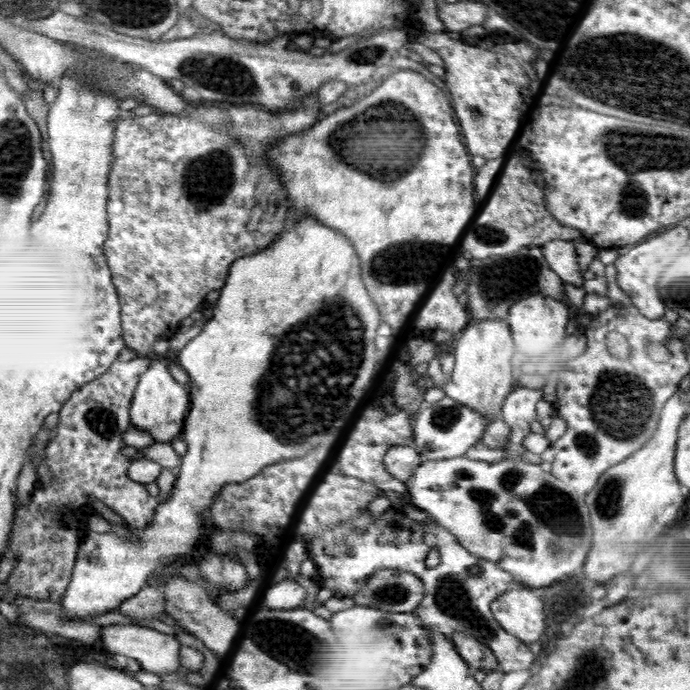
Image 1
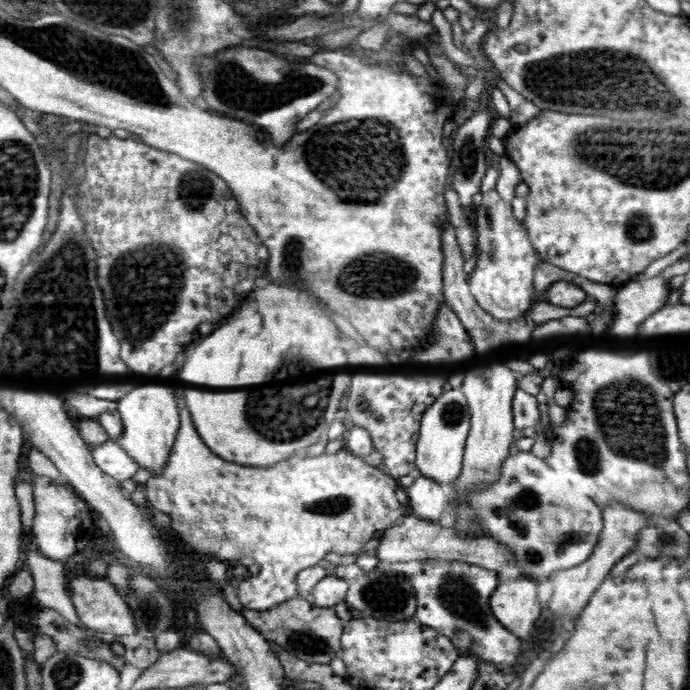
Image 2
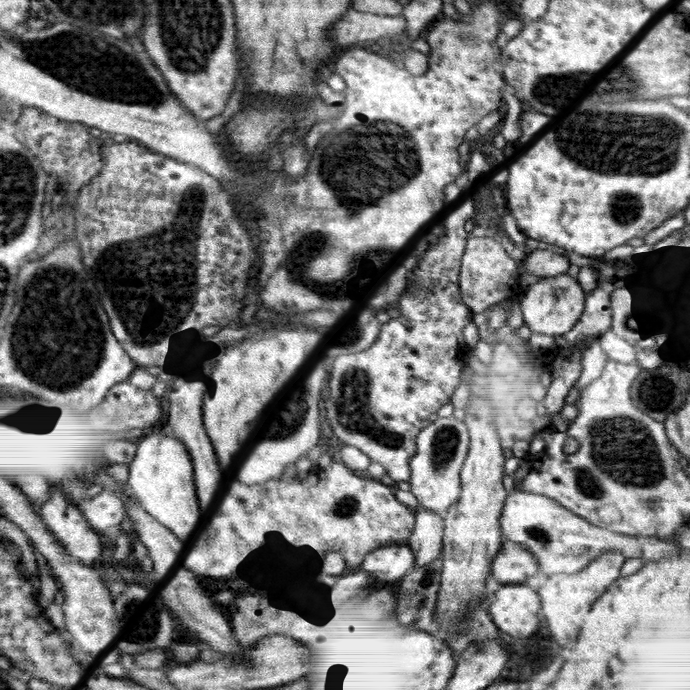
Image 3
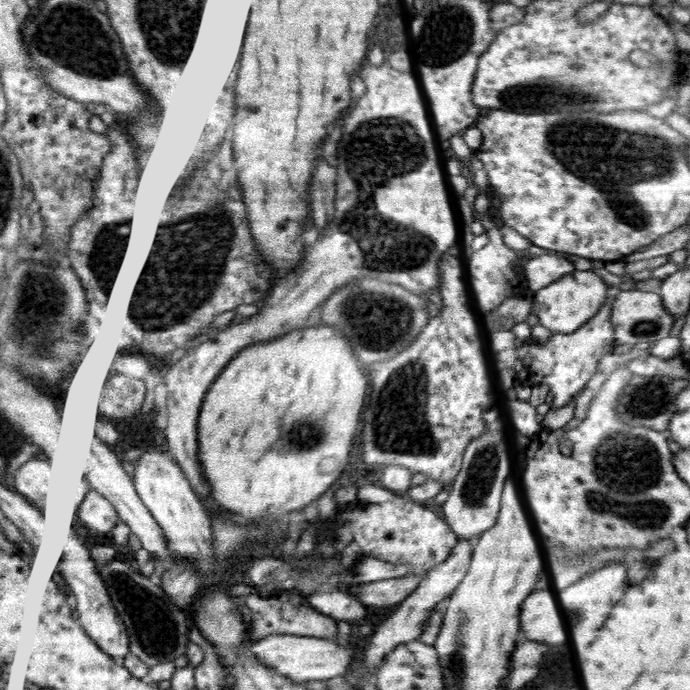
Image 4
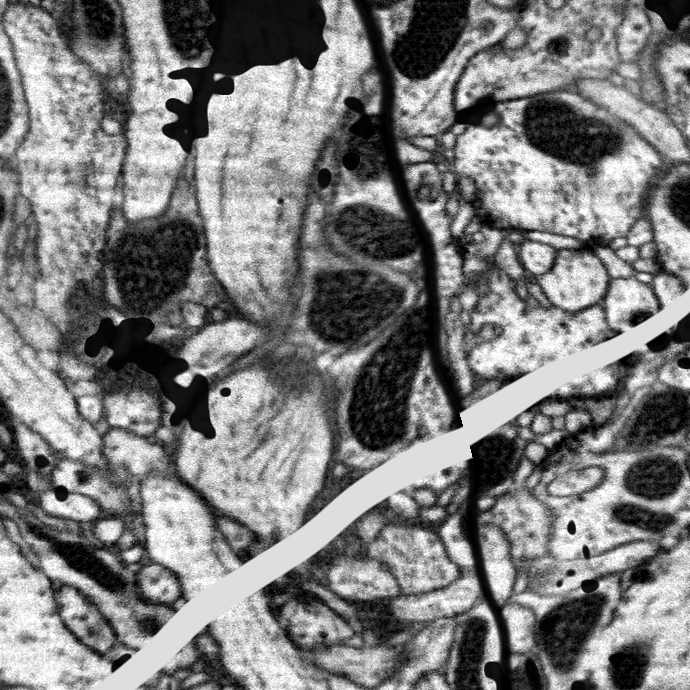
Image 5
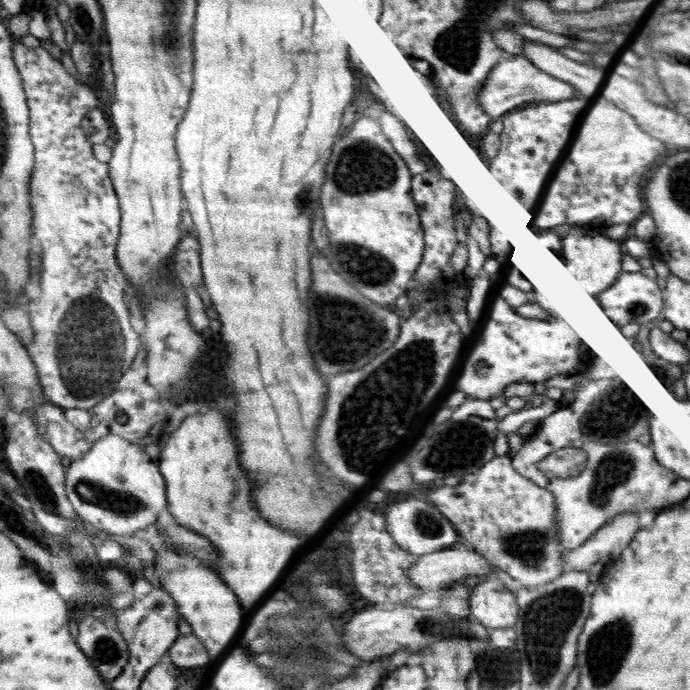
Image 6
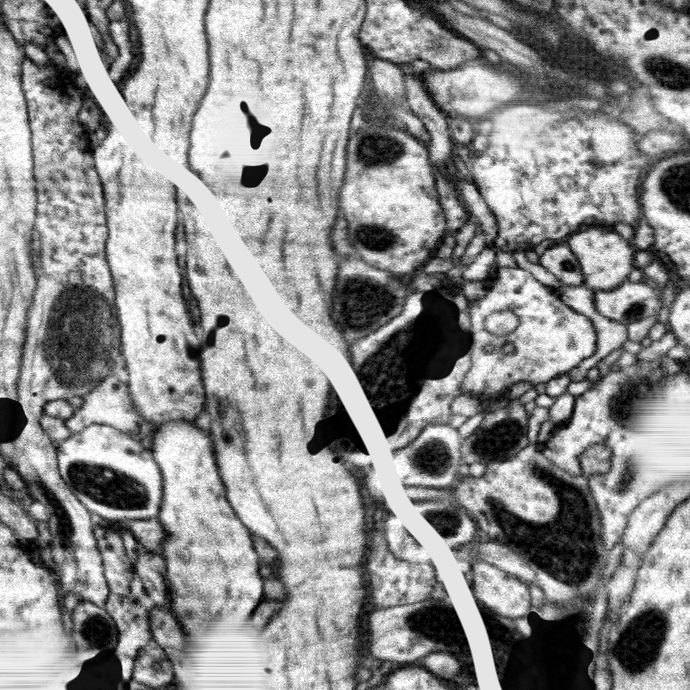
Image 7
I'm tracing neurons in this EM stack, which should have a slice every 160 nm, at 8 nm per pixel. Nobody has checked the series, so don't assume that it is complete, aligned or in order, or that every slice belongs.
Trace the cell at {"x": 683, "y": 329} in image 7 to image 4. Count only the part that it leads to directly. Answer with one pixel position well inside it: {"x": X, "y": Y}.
{"x": 680, "y": 288}

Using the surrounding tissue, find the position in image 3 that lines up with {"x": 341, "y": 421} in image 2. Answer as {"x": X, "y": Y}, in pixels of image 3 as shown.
{"x": 330, "y": 425}

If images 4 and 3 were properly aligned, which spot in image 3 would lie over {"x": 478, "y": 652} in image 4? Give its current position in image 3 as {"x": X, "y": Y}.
{"x": 460, "y": 638}

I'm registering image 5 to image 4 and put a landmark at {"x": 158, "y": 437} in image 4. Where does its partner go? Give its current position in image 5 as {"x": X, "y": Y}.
{"x": 154, "y": 428}

